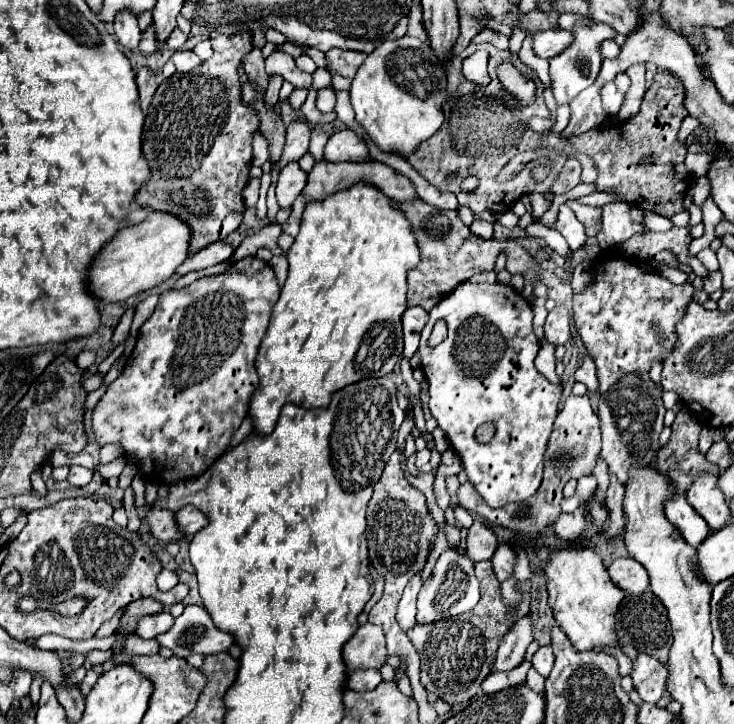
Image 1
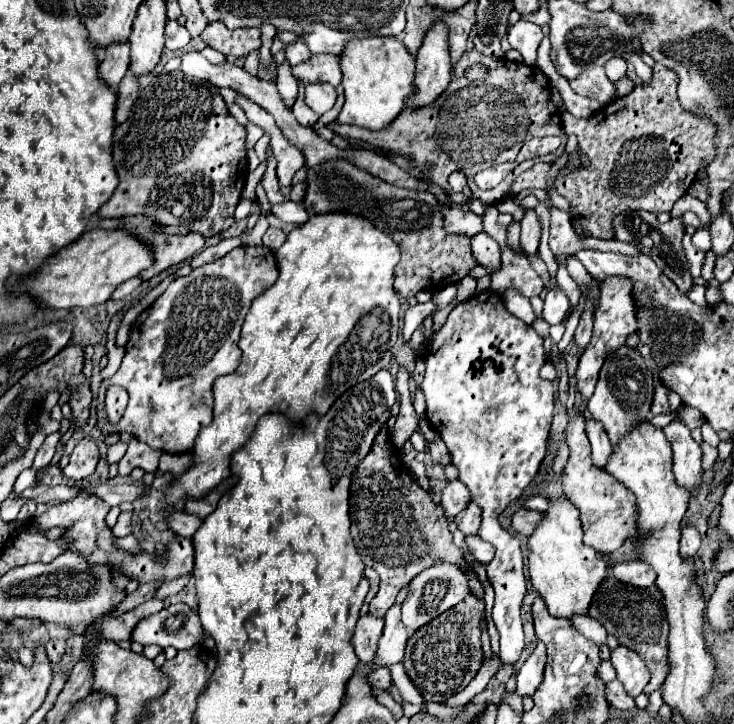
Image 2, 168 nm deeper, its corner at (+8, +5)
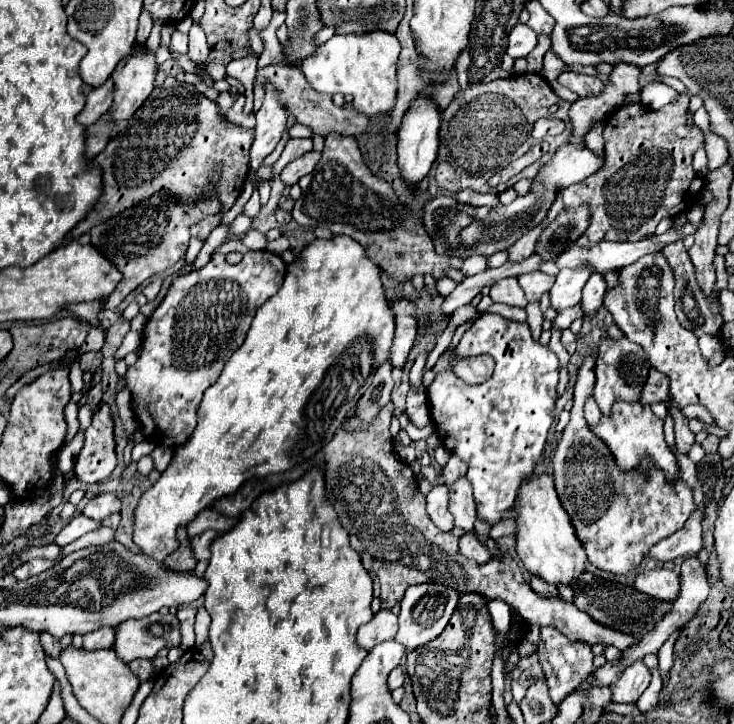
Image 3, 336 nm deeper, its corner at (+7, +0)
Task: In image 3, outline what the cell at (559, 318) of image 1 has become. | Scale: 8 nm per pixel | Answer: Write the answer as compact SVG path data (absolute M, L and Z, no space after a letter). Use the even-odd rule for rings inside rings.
M579 265L575 269L561 269L555 285L551 287L551 305L561 311L573 307L581 301L581 289L589 275L593 273L591 265Z

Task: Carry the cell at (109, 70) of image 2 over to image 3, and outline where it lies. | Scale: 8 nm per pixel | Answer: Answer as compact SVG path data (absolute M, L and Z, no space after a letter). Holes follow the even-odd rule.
M111 79L105 81L101 87L91 89L87 93L87 103L83 111L77 115L77 123L83 127L89 127L95 121L99 121L99 117L109 111L109 101L113 101L113 81Z

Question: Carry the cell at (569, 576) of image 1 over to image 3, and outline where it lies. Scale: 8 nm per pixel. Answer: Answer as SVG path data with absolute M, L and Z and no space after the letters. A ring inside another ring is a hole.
M547 473L527 477L519 487L515 509L517 509L517 535L515 535L517 555L525 565L525 569L553 585L573 583L573 577L579 577L581 571L585 569L587 557L585 557L583 545L573 533L569 515L559 503L553 477Z

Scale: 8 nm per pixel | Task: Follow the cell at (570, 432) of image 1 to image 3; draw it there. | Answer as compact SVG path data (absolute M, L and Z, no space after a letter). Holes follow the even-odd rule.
M437 485L429 491L427 495L427 513L431 521L441 529L441 531L451 531L455 527L453 515L449 513L449 489L447 485Z

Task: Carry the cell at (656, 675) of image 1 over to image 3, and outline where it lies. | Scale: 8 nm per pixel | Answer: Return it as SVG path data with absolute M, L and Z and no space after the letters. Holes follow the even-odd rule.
M637 659L629 667L625 667L619 679L611 685L611 701L613 703L637 703L643 691L649 687L651 673L647 665Z

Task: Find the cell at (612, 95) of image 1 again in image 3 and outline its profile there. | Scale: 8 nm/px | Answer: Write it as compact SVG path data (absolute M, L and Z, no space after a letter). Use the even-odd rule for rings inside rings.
M570 70L561 71L557 81L563 87L579 93L581 97L587 97L589 93L601 93L601 89L604 89L604 83L599 77L589 77L589 75Z

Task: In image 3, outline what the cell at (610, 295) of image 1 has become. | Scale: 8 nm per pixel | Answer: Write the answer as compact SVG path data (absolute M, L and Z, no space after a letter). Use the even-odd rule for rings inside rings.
M585 357L579 369L571 421L553 455L553 479L559 501L571 517L575 535L583 543L589 563L597 569L623 575L639 567L653 543L681 529L695 511L695 503L693 489L687 487L681 477L675 479L675 485L669 483L665 473L649 459L643 459L635 471L621 473L609 447L589 429L583 417L583 403L591 395L595 383L593 361L595 357Z

